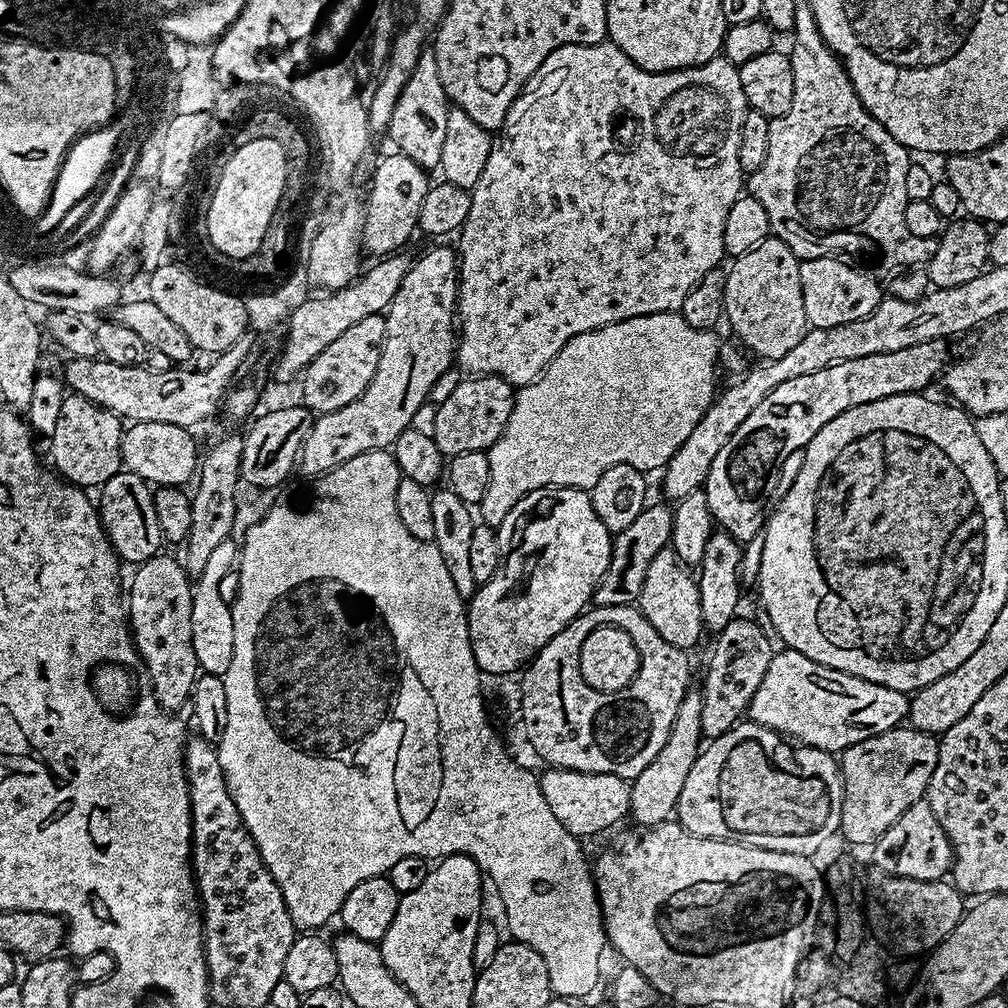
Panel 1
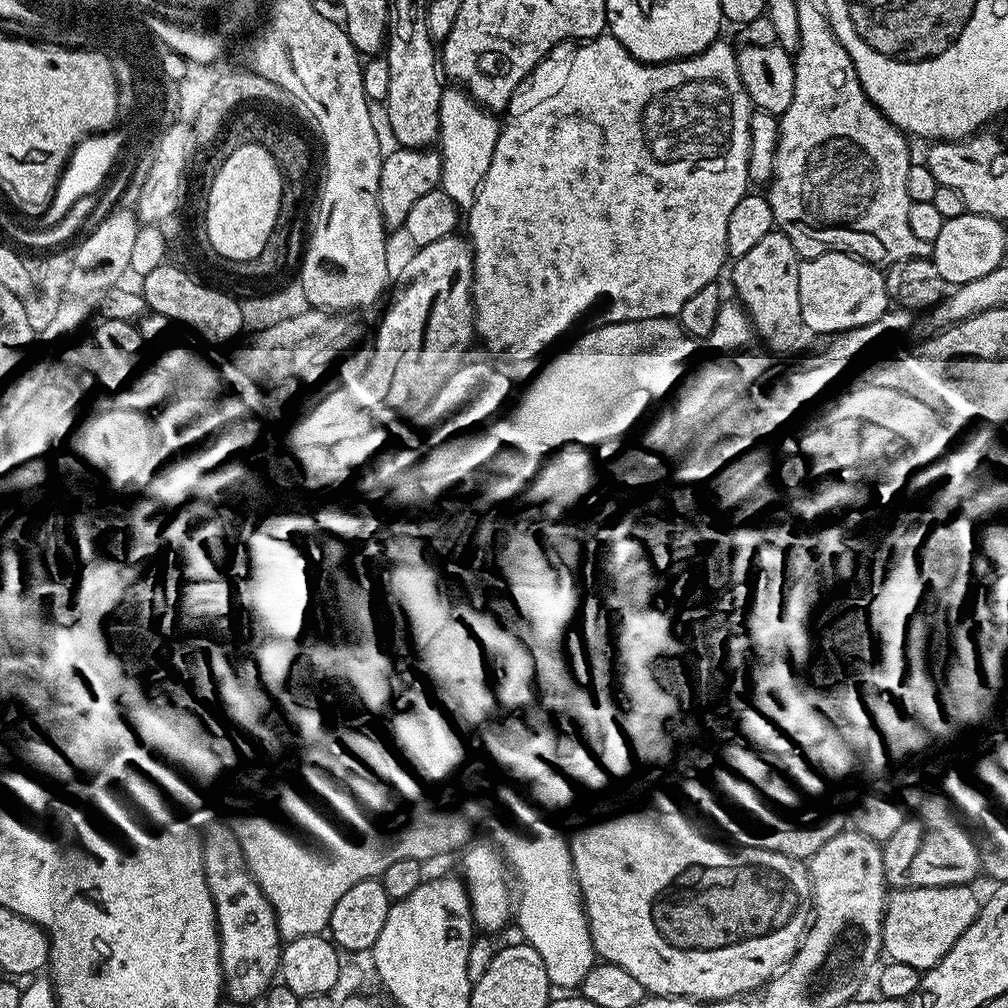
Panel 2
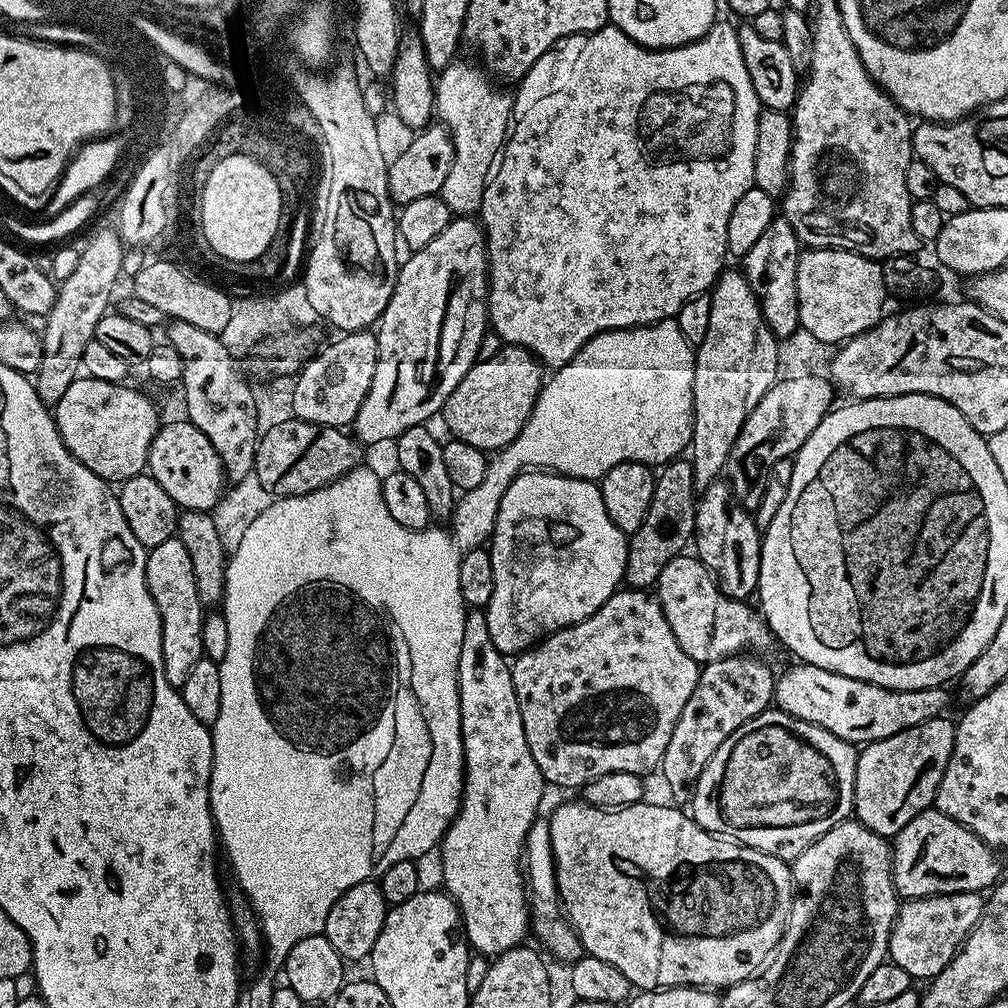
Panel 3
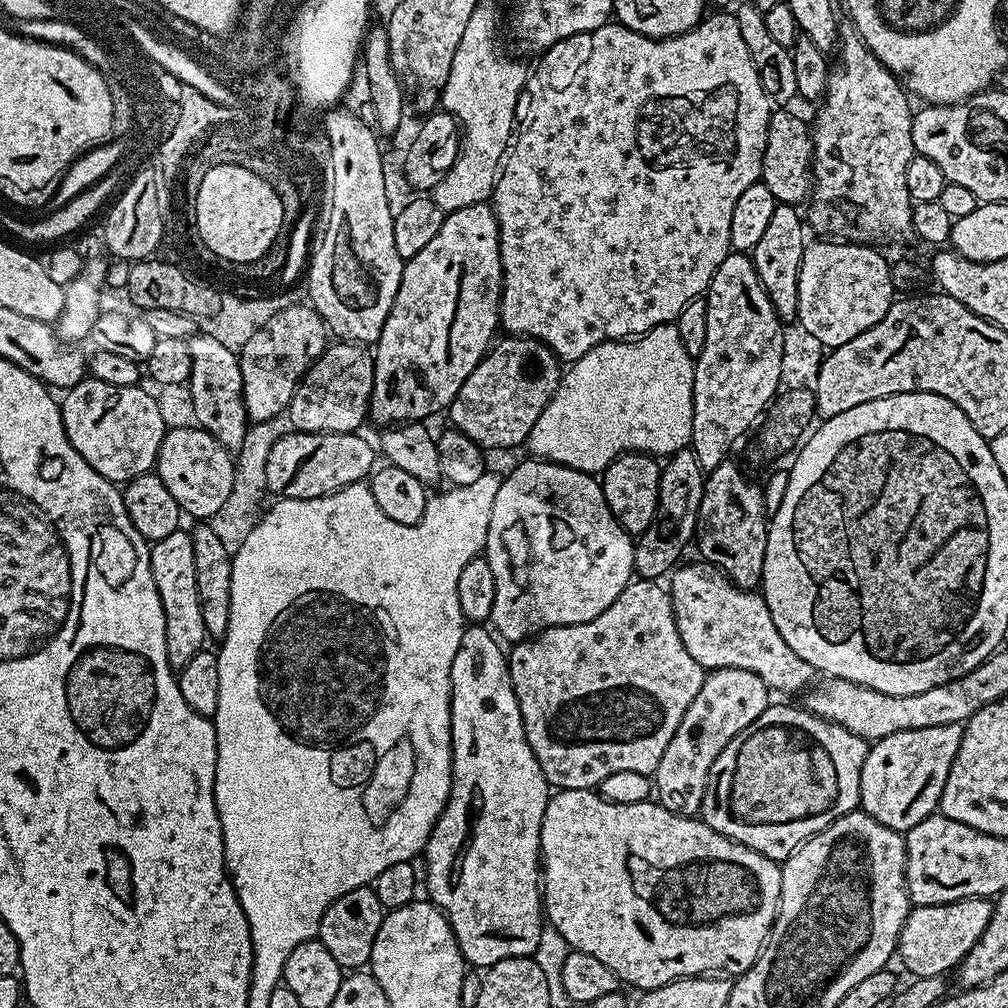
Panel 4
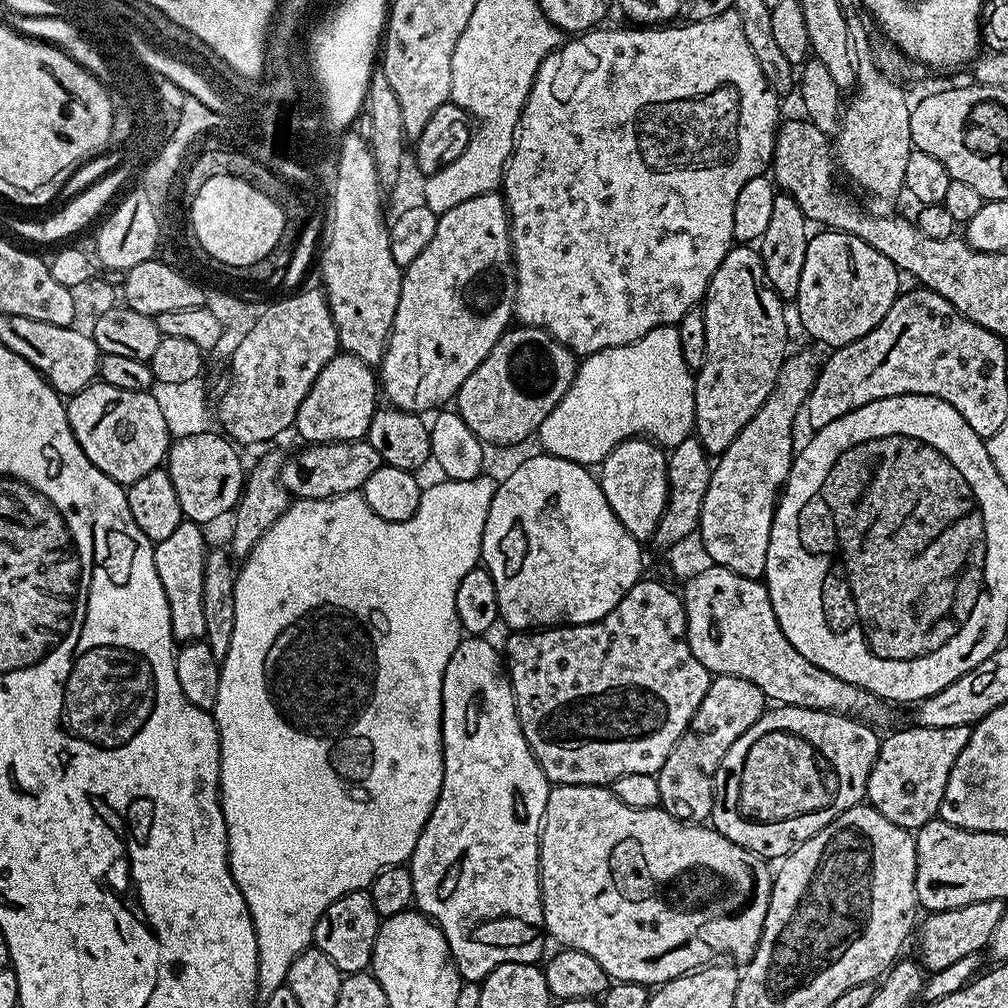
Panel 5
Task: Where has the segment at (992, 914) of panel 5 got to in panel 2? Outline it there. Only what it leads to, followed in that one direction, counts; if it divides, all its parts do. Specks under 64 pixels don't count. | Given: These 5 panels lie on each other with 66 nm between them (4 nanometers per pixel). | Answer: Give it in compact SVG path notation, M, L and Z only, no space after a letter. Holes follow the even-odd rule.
M966 884L954 886L926 886L925 888L901 888L889 895L884 910L882 926L882 952L889 961L906 963L919 970L927 970L937 964L962 938L962 934L980 913L981 897L972 893Z

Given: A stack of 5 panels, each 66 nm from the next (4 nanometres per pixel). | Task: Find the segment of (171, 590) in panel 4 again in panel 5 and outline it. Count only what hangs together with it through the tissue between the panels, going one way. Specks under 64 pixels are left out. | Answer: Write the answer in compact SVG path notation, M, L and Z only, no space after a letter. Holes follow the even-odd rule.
M192 520L180 521L178 530L173 530L167 538L155 541L154 566L166 590L166 602L170 606L170 626L172 639L180 644L191 644L193 640L203 640L206 634L206 617L202 611L202 578L204 559L210 551L210 544L204 541L205 529Z

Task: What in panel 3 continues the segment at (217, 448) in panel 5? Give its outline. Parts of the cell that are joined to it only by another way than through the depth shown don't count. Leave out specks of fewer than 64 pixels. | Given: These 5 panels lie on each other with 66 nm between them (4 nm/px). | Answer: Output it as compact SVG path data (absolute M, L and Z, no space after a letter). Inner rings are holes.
M187 419L161 423L154 442L150 442L146 472L155 478L162 490L166 490L166 494L170 494L177 506L190 512L215 509L226 488L224 464L214 446L210 446L210 438Z

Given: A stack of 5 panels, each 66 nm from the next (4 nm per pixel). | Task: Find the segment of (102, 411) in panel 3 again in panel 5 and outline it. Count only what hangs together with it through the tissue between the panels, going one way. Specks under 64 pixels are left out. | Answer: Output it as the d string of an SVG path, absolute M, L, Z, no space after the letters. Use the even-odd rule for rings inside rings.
M93 382L74 393L66 407L70 430L74 430L74 438L78 438L86 458L121 486L138 482L138 478L165 463L170 435L162 408L151 391L118 390L118 386Z

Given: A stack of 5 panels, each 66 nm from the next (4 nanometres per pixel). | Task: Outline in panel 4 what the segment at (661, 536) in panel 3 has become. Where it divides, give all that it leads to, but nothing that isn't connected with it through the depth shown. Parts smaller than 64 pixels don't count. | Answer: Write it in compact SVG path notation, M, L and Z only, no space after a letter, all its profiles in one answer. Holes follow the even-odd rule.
M691 447L684 448L663 461L654 518L650 518L650 526L646 526L646 530L634 540L634 572L639 579L659 581L681 563L680 555L683 554L684 547L693 543L696 534L696 519L702 506L705 479L706 472L699 465Z

